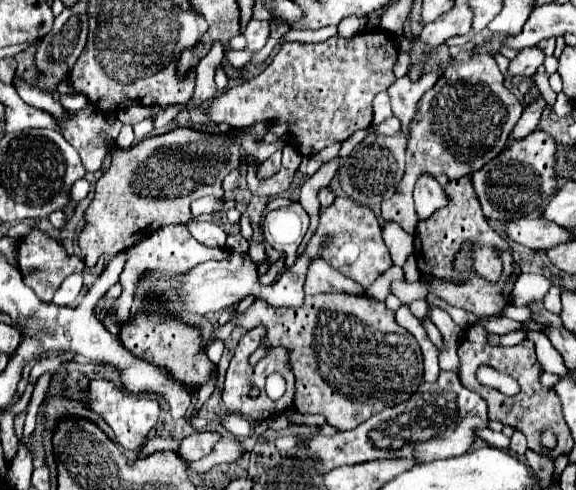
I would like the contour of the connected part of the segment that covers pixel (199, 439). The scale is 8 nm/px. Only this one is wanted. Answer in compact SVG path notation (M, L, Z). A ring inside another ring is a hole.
M194 431L192 435L184 437L180 443L180 457L182 459L202 459L204 455L210 455L216 441L220 441L218 433L210 431Z

